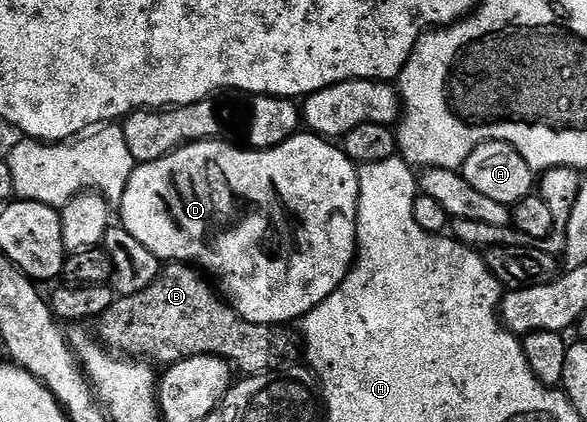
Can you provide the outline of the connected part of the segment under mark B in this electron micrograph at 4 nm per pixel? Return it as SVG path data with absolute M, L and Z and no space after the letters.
M170 261L163 266L156 281L148 285L148 289L115 298L108 313L104 313L96 323L96 335L102 346L119 356L134 361L149 361L154 365L215 355L237 370L239 367L247 376L281 371L291 366L297 355L299 358L299 340L295 336L294 340L285 326L249 323L197 273L193 266Z

